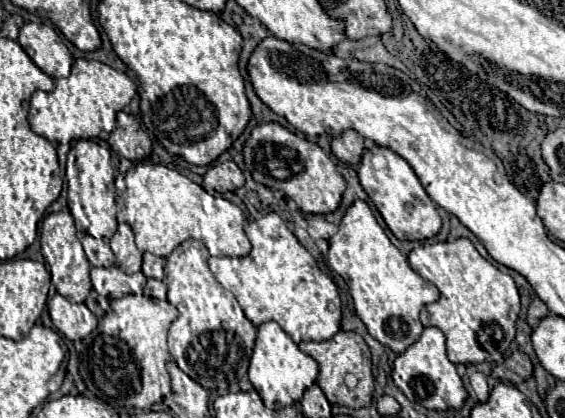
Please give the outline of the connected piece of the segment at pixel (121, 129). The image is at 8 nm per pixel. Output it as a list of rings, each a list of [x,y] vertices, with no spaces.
[[[124,111],[116,115],[116,129],[110,133],[108,145],[128,161],[142,161],[152,152],[151,139],[140,129],[140,123]]]

